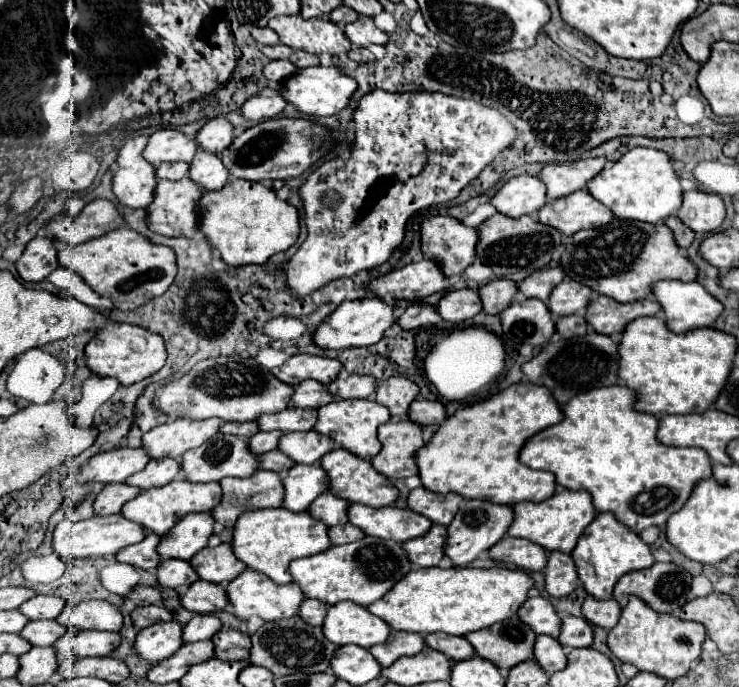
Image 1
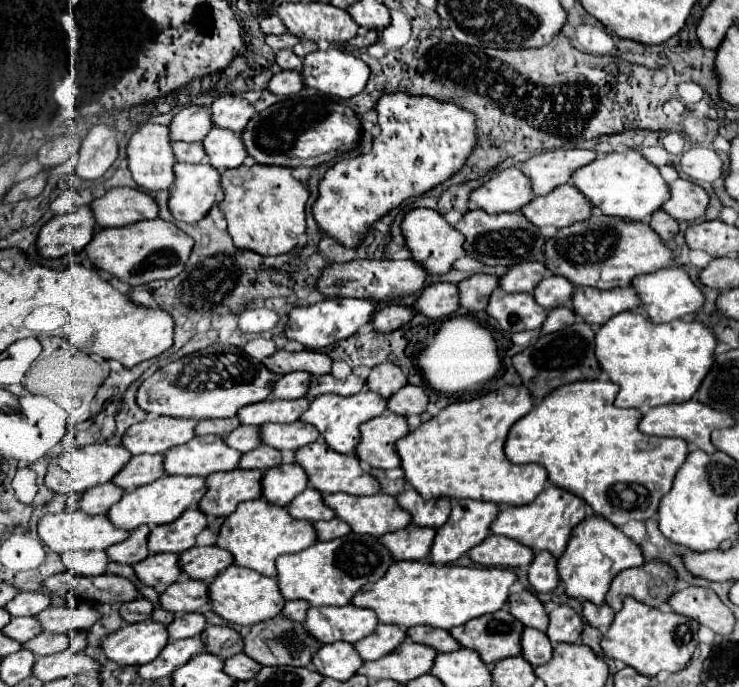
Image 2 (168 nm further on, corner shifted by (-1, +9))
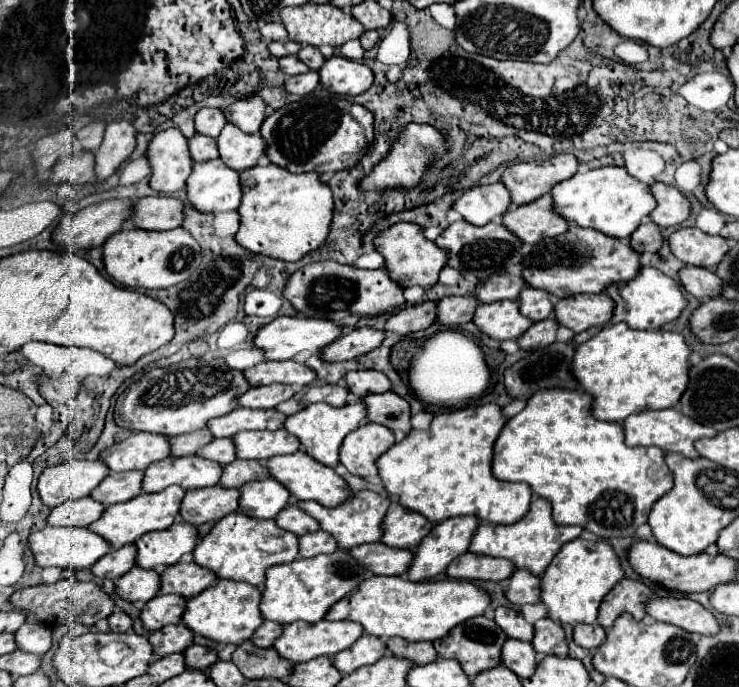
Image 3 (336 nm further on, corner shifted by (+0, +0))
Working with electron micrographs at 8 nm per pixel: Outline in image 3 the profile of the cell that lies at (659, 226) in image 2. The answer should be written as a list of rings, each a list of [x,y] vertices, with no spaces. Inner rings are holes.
[[[651,221],[649,223],[643,223],[635,229],[635,233],[629,237],[629,245],[631,249],[635,249],[637,253],[643,253],[643,251],[659,251],[661,247],[661,231],[657,225],[653,225]]]

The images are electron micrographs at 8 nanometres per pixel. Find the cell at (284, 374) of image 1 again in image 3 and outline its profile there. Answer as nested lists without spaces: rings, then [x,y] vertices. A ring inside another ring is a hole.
[[[263,361],[251,369],[245,369],[245,379],[249,385],[271,385],[275,381],[285,385],[309,385],[316,379],[315,371],[295,361]]]

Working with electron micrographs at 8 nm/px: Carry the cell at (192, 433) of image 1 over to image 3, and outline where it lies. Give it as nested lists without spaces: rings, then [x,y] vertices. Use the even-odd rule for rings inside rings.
[[[133,433],[123,443],[115,443],[99,453],[109,471],[143,471],[155,461],[161,461],[169,455],[169,437],[151,435],[151,433]]]

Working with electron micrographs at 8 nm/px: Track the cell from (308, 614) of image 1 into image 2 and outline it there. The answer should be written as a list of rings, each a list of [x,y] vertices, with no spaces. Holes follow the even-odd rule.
[[[288,600],[282,614],[296,620],[296,622],[304,622],[308,608],[310,608],[310,604],[306,604],[306,600]]]

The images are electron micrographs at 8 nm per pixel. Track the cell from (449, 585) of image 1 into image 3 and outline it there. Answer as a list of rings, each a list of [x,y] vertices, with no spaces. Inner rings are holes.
[[[369,577],[363,581],[349,597],[343,597],[335,605],[331,605],[325,619],[329,621],[355,621],[363,627],[367,635],[375,635],[381,639],[387,637],[403,637],[407,641],[435,641],[441,639],[455,625],[483,615],[489,607],[489,595],[475,587],[469,581],[423,581],[413,583],[403,577]]]

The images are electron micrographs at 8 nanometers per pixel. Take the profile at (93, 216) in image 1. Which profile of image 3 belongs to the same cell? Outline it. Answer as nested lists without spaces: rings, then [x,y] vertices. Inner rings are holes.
[[[145,197],[133,205],[131,223],[139,229],[169,231],[183,225],[183,201],[175,197]]]

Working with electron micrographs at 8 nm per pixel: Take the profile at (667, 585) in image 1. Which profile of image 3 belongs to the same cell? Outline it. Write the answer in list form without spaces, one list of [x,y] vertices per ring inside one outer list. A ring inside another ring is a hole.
[[[621,579],[605,597],[605,601],[601,601],[599,607],[599,617],[597,623],[603,625],[603,629],[611,629],[613,621],[621,615],[621,613],[631,613],[637,621],[641,621],[645,617],[645,603],[647,599],[653,595],[653,591],[643,585],[641,581],[633,581],[633,579]]]

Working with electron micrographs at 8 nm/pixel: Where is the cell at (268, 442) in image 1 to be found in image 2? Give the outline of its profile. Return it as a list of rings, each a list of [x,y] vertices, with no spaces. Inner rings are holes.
[[[238,426],[236,430],[232,430],[226,436],[226,444],[240,450],[240,452],[248,452],[254,450],[262,444],[262,434],[260,428],[250,428],[250,426]]]

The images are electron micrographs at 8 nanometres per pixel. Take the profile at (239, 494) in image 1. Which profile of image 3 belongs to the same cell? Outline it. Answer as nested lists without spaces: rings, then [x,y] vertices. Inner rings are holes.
[[[219,485],[203,487],[197,491],[185,493],[179,515],[189,525],[197,527],[201,523],[223,519],[225,515],[237,511],[237,505],[239,505],[237,489],[223,489]]]

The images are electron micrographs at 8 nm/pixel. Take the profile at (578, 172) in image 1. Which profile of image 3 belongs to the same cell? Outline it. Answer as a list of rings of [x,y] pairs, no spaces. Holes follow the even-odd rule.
[[[565,153],[543,161],[515,163],[503,171],[501,183],[505,183],[509,189],[513,205],[519,207],[549,193],[555,183],[573,177],[577,173],[577,167],[577,157]]]

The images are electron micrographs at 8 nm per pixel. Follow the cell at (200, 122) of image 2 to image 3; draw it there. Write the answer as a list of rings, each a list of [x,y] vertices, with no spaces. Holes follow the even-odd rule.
[[[203,107],[195,115],[195,129],[197,129],[197,133],[205,133],[209,137],[219,137],[219,133],[221,133],[221,129],[225,125],[227,125],[227,121],[225,121],[223,109]]]

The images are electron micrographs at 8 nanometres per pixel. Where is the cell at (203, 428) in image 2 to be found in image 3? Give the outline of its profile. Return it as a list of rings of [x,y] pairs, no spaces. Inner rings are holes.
[[[207,429],[189,433],[189,435],[177,435],[171,439],[171,455],[175,457],[185,457],[185,455],[193,455],[199,447],[203,447],[205,443],[209,443],[213,437],[209,435]]]

